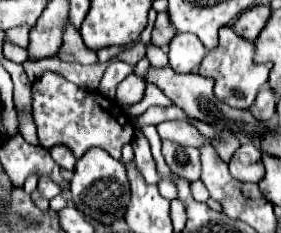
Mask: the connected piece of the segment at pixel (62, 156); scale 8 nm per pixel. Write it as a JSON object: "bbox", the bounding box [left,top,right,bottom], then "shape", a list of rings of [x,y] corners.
{"bbox":[49,146,75,170],"shape":[[[57,146],[57,148],[51,148],[49,152],[51,152],[53,158],[57,158],[57,164],[61,168],[65,168],[65,170],[73,170],[75,168],[75,156],[69,152],[69,148]]]}

